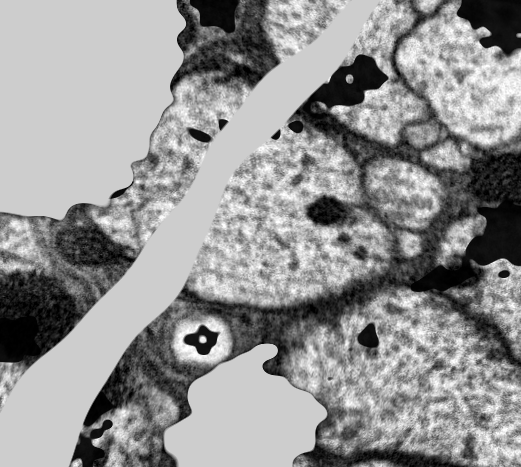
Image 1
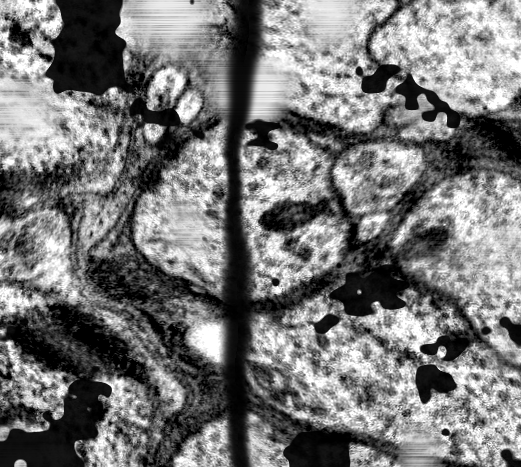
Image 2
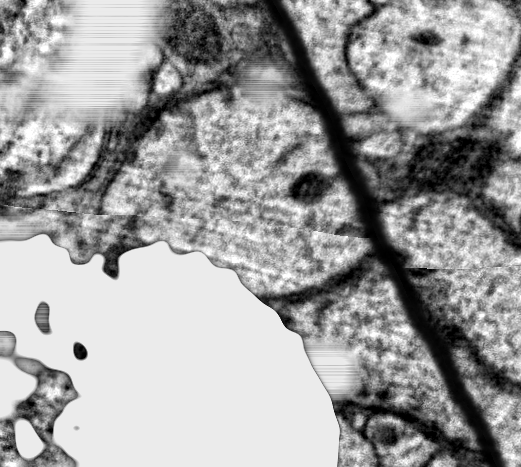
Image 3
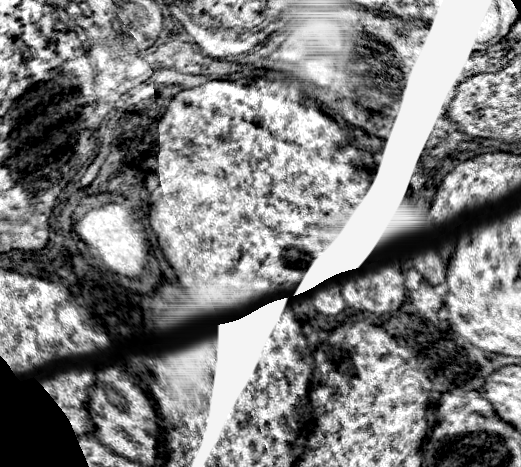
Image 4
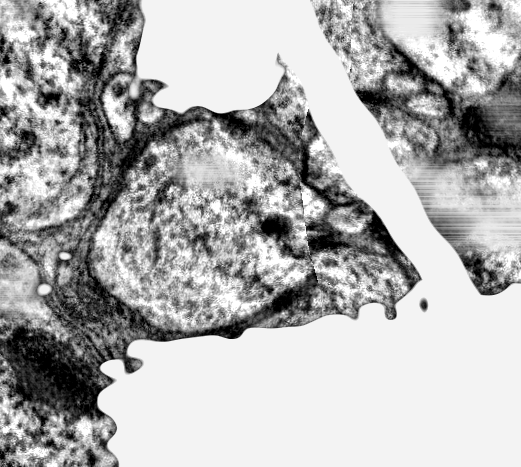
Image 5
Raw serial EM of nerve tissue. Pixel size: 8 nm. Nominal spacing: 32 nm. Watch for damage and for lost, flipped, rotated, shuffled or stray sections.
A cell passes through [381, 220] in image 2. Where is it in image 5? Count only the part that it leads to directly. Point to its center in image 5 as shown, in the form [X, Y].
[350, 219]

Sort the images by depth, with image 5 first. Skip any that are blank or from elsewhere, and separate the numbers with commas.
5, 3, 4, 1, 2

